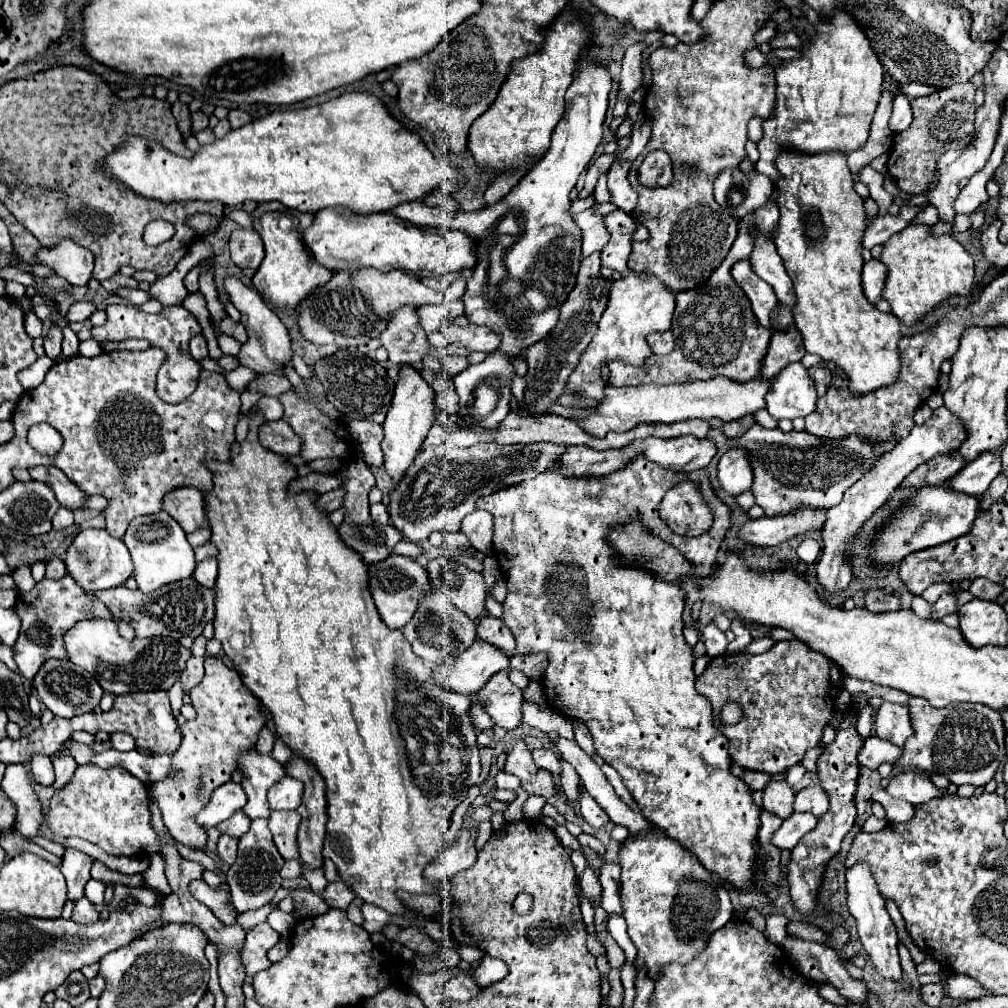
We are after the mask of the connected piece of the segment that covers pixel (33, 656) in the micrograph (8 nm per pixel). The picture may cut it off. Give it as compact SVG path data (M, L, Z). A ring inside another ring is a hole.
M65 575L61 579L43 579L35 583L35 587L27 593L19 593L15 613L21 619L21 633L13 647L15 651L15 663L19 667L19 673L27 679L33 679L39 667L55 657L55 659L67 659L67 649L63 645L65 633L83 619L113 619L111 611L103 601L95 597L93 591L85 591L71 575ZM19 603L25 609L19 609Z

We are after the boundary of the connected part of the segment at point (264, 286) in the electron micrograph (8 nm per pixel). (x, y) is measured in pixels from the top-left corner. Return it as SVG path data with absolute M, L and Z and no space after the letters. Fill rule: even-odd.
M259 203L255 211L261 211L261 213L253 213L253 217L255 217L253 229L257 233L261 233L261 239L265 243L265 259L263 259L261 267L257 269L255 277L251 279L251 283L263 295L263 299L269 301L271 305L285 307L285 309L297 309L299 303L303 299L307 299L317 287L325 285L333 273L329 269L321 267L309 255L297 227L293 227L291 231L279 229L277 223L279 223L281 213L271 213L273 207L281 207L281 205L279 203Z

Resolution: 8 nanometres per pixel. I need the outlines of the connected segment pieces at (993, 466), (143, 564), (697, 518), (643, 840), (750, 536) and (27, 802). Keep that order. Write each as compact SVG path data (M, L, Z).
M981 453L971 465L965 465L953 479L945 485L957 493L967 493L981 497L989 483L1001 473L1001 457L997 453Z
M165 511L135 517L129 523L129 529L127 529L123 541L133 557L133 565L135 565L133 577L143 593L151 593L165 583L187 579L193 575L193 569L195 569L193 547L187 543L187 537L185 537L183 529L177 525L177 521L171 515L167 515Z
M679 483L671 489L659 507L659 515L677 535L699 535L711 527L711 511L703 505L695 483Z
M659 831L651 833L651 837L635 837L637 841L625 841L619 853L621 863L621 907L623 917L627 921L627 933L637 947L635 969L645 967L647 975L657 981L659 973L669 963L687 965L693 961L695 955L707 949L709 933L715 933L723 925L729 923L733 917L733 907L729 901L729 893L723 881L715 879L713 873L703 869L703 865L693 859L689 851L685 851L675 839L665 835L657 835Z
M799 505L797 509L793 509L785 515L747 521L739 529L739 537L743 541L759 545L759 547L781 545L793 537L811 533L811 531L823 531L825 521L827 521L827 511L829 509Z
M9 765L5 769L1 789L5 791L5 795L13 801L13 805L17 809L15 829L21 831L25 837L35 837L39 831L39 825L43 821L43 815L41 815L41 807L39 807L35 791L29 783L25 767Z

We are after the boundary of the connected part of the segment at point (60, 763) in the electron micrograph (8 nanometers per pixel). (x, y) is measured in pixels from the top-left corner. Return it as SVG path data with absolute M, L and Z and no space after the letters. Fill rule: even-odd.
M59 757L59 759L53 759L53 767L55 767L55 781L51 787L57 791L59 787L65 787L69 783L69 777L73 775L73 769L77 767L77 763L71 757Z

